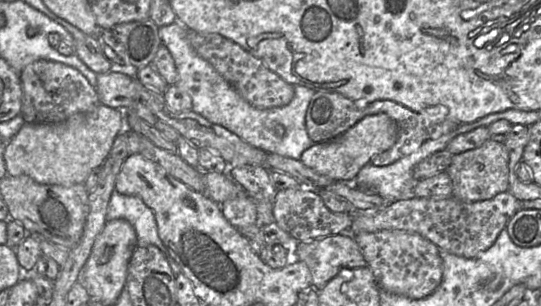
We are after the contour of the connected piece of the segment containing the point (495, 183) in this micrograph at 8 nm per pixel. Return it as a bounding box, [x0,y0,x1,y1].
[446,139,509,202]

